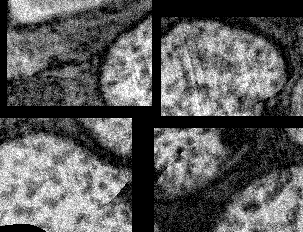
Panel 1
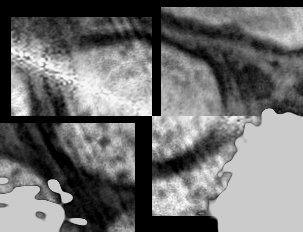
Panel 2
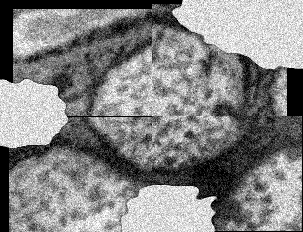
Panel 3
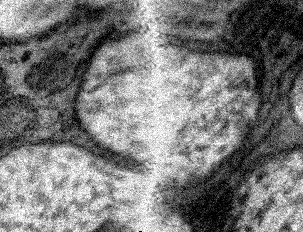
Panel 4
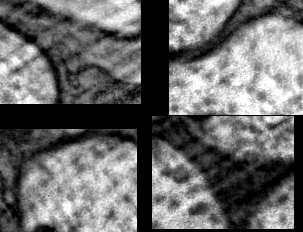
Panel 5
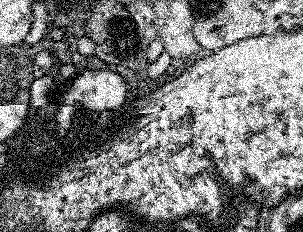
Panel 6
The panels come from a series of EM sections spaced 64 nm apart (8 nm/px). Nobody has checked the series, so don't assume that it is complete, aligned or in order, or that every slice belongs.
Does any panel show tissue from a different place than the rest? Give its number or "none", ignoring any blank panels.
6

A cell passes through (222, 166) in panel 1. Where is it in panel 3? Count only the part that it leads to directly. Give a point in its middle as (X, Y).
(169, 99)

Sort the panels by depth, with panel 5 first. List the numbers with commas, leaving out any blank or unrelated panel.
5, 1, 3, 2, 4

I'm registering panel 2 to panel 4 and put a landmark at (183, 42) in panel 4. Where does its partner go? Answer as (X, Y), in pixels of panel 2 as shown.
(124, 38)

